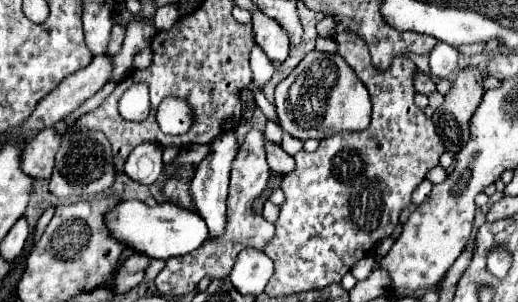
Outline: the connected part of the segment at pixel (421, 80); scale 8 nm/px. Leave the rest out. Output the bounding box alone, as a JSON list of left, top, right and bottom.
[414,70,436,94]

